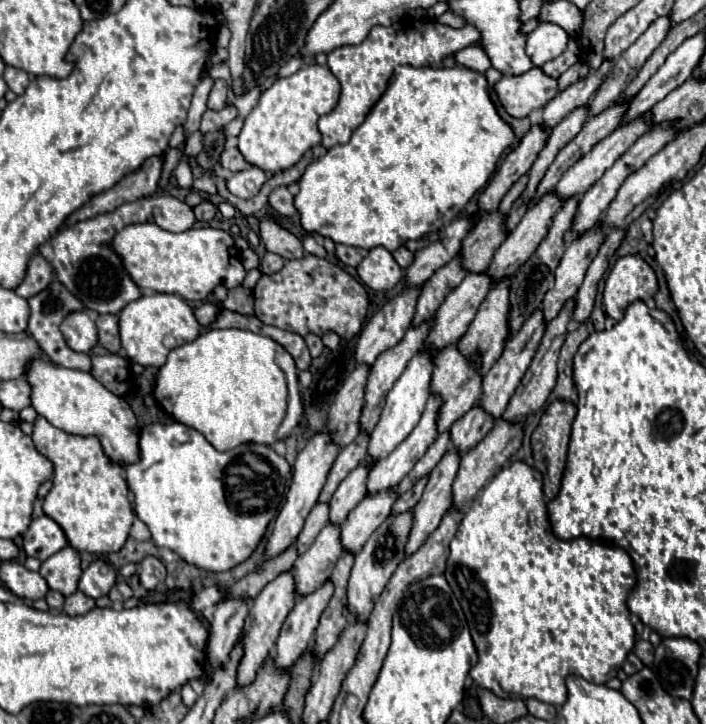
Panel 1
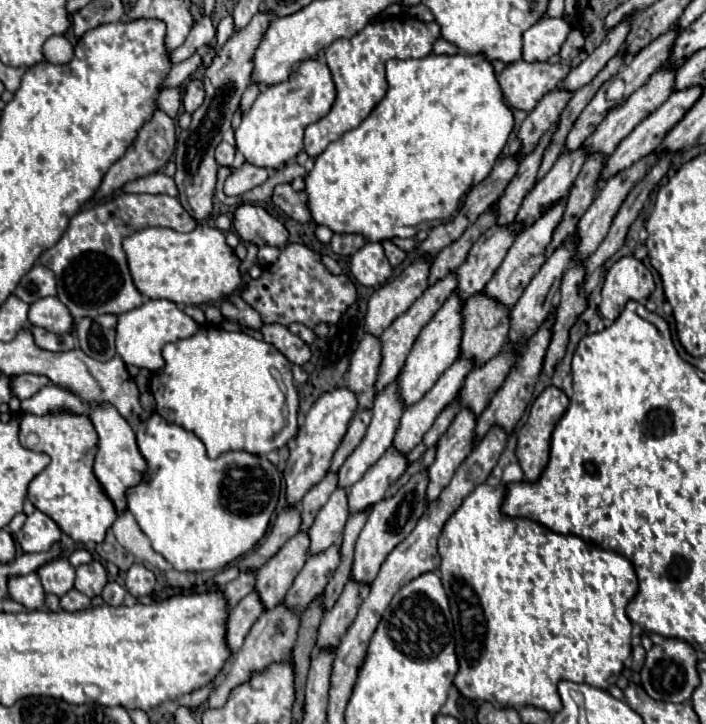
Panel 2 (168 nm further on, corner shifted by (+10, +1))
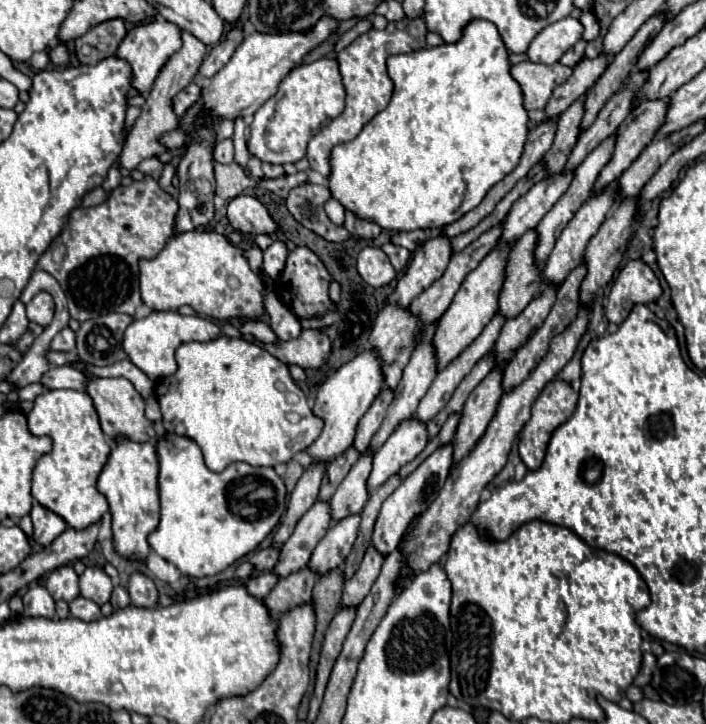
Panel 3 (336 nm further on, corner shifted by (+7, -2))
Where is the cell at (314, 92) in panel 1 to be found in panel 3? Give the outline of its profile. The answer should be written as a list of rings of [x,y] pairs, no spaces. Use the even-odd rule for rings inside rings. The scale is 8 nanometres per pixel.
[[[319,58],[307,66],[299,66],[299,90],[293,86],[287,92],[283,86],[271,96],[253,116],[249,152],[261,162],[287,164],[297,162],[307,154],[307,142],[345,108],[345,86],[335,58]],[[281,100],[281,106],[279,106]]]

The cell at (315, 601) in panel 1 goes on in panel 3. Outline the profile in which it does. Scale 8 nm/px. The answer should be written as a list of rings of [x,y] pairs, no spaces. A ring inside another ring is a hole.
[[[351,514],[351,516],[337,520],[327,530],[325,538],[313,550],[309,566],[315,566],[315,570],[319,570],[319,574],[323,574],[323,570],[341,566],[353,548],[353,542],[355,542],[357,530],[359,530],[359,522],[361,522],[361,514]]]

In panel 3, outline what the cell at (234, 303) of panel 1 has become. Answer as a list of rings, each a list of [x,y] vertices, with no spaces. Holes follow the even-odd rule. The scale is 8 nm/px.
[[[247,320],[247,322],[241,326],[241,332],[255,336],[259,342],[261,342],[261,338],[263,338],[263,344],[277,342],[273,330],[271,330],[271,328],[265,328],[265,326],[267,326],[267,324],[261,322],[261,320]]]

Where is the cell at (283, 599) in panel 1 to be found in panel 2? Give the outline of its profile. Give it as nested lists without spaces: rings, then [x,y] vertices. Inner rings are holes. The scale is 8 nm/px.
[[[294,535],[264,567],[256,571],[256,595],[264,609],[274,609],[284,601],[296,575],[308,559],[308,535]]]

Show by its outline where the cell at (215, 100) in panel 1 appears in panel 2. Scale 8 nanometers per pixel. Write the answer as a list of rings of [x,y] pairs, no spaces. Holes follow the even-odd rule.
[[[192,79],[188,85],[186,85],[186,91],[184,91],[184,97],[182,97],[182,103],[184,103],[184,109],[188,113],[194,113],[206,99],[206,91],[204,91],[204,83],[202,79]]]

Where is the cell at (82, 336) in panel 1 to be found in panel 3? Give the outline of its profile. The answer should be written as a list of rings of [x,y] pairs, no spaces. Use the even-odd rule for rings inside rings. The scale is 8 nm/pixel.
[[[39,292],[33,296],[33,300],[27,304],[27,318],[31,322],[37,322],[39,326],[49,326],[55,312],[55,304],[49,292]]]

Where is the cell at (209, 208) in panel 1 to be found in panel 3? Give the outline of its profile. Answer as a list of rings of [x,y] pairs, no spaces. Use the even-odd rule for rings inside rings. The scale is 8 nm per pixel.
[[[203,128],[203,130],[197,130],[193,132],[195,136],[195,142],[191,142],[187,146],[187,152],[183,156],[183,160],[179,162],[179,198],[177,198],[177,204],[179,204],[179,210],[177,210],[177,216],[175,216],[175,232],[173,236],[177,234],[183,234],[183,232],[191,232],[195,228],[201,228],[205,226],[211,218],[213,218],[213,194],[215,194],[215,178],[213,178],[213,162],[211,162],[211,152],[213,152],[213,130],[211,128]]]

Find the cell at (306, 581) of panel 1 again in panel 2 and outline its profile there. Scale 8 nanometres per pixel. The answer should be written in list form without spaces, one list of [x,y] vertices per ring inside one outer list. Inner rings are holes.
[[[336,489],[326,505],[318,511],[312,527],[308,529],[310,537],[310,555],[320,555],[328,547],[336,545],[342,539],[342,529],[346,519],[350,517],[348,513],[348,503],[346,503],[346,489]]]

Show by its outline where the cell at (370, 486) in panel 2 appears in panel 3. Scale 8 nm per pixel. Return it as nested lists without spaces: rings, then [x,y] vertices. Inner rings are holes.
[[[419,418],[403,420],[385,444],[375,452],[373,470],[369,476],[369,488],[381,486],[389,476],[397,474],[399,468],[411,462],[427,444],[427,424]]]

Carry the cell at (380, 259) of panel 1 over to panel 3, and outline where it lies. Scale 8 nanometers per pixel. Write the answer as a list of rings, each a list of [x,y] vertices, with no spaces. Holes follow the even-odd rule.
[[[365,246],[359,252],[359,256],[356,258],[356,268],[361,278],[373,288],[385,286],[397,276],[387,254],[375,246]]]

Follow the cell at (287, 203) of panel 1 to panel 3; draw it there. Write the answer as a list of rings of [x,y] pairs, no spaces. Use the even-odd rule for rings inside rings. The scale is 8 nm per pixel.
[[[301,184],[295,186],[287,196],[287,208],[293,214],[297,222],[301,222],[305,228],[313,230],[315,234],[323,236],[329,242],[345,242],[351,238],[351,234],[329,220],[329,216],[323,210],[323,204],[331,198],[331,192],[327,186],[317,184]]]

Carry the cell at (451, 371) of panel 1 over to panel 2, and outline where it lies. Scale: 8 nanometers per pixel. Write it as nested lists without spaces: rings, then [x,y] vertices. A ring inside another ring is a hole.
[[[476,295],[476,299],[468,299],[462,307],[462,341],[460,341],[460,357],[470,359],[474,367],[482,367],[488,359],[496,357],[502,351],[508,335],[508,311],[500,307],[496,301],[486,295]]]

